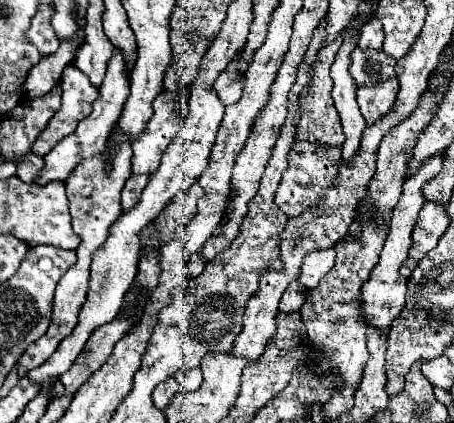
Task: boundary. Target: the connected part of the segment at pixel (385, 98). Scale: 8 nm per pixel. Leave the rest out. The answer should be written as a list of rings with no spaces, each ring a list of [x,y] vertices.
[[[386,79],[382,83],[374,85],[360,85],[356,91],[356,101],[360,105],[360,111],[368,125],[376,123],[376,119],[382,119],[396,99],[398,83],[396,79]]]

